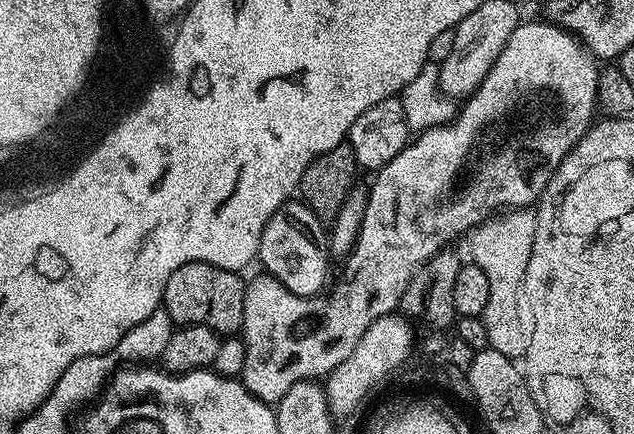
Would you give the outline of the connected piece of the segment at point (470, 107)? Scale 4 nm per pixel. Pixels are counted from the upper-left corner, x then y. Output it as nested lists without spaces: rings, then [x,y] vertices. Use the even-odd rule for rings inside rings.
[[[549,21],[541,22],[519,22],[518,28],[512,33],[512,37],[508,37],[500,57],[496,57],[492,69],[488,69],[488,77],[484,77],[482,84],[457,108],[454,118],[449,123],[443,123],[441,127],[429,127],[427,131],[415,134],[407,142],[403,151],[396,153],[396,157],[392,157],[392,161],[388,161],[383,167],[378,168],[373,176],[373,179],[375,178],[374,184],[371,185],[370,191],[368,190],[366,195],[364,221],[360,225],[360,233],[356,237],[350,254],[345,256],[343,263],[346,264],[343,265],[342,272],[339,273],[338,280],[334,283],[334,288],[332,288],[332,283],[329,290],[319,294],[317,297],[297,295],[286,288],[283,283],[276,281],[265,273],[258,273],[254,280],[249,280],[246,283],[244,317],[242,318],[242,329],[240,332],[240,338],[242,338],[243,345],[246,346],[246,352],[242,355],[240,382],[248,389],[248,393],[252,393],[260,401],[277,405],[284,397],[284,393],[288,393],[288,389],[292,389],[292,385],[296,385],[305,379],[318,381],[330,375],[342,361],[348,361],[348,357],[351,356],[353,349],[360,341],[360,337],[364,337],[366,330],[375,321],[385,315],[395,314],[399,310],[402,294],[406,292],[408,285],[414,280],[415,273],[433,255],[449,248],[451,246],[450,242],[457,235],[463,234],[462,236],[465,236],[473,231],[478,224],[486,222],[495,213],[501,212],[503,209],[526,209],[531,205],[537,204],[538,200],[541,199],[542,192],[546,190],[548,181],[554,175],[554,170],[564,161],[566,154],[580,142],[583,135],[590,130],[596,119],[594,110],[600,107],[600,70],[598,71],[597,66],[599,64],[596,62],[595,57],[582,44],[582,40],[578,36],[570,34],[563,27],[558,27]]]

